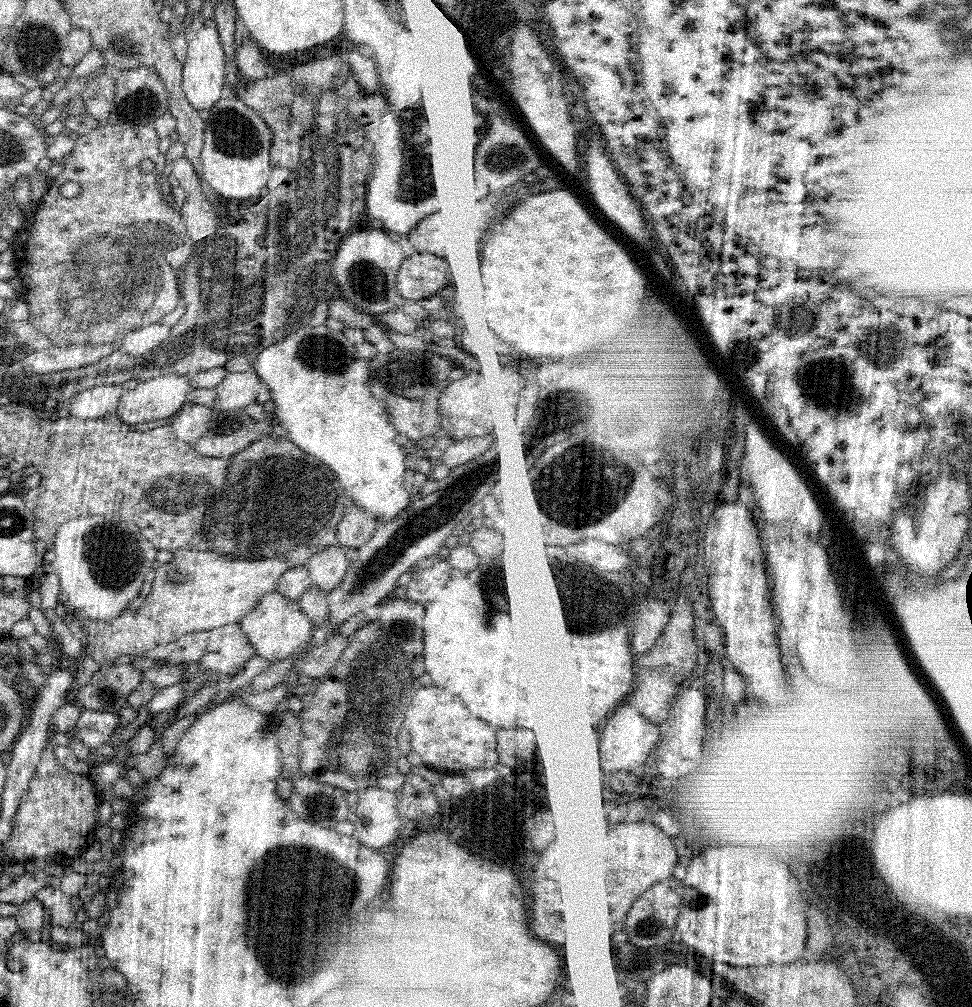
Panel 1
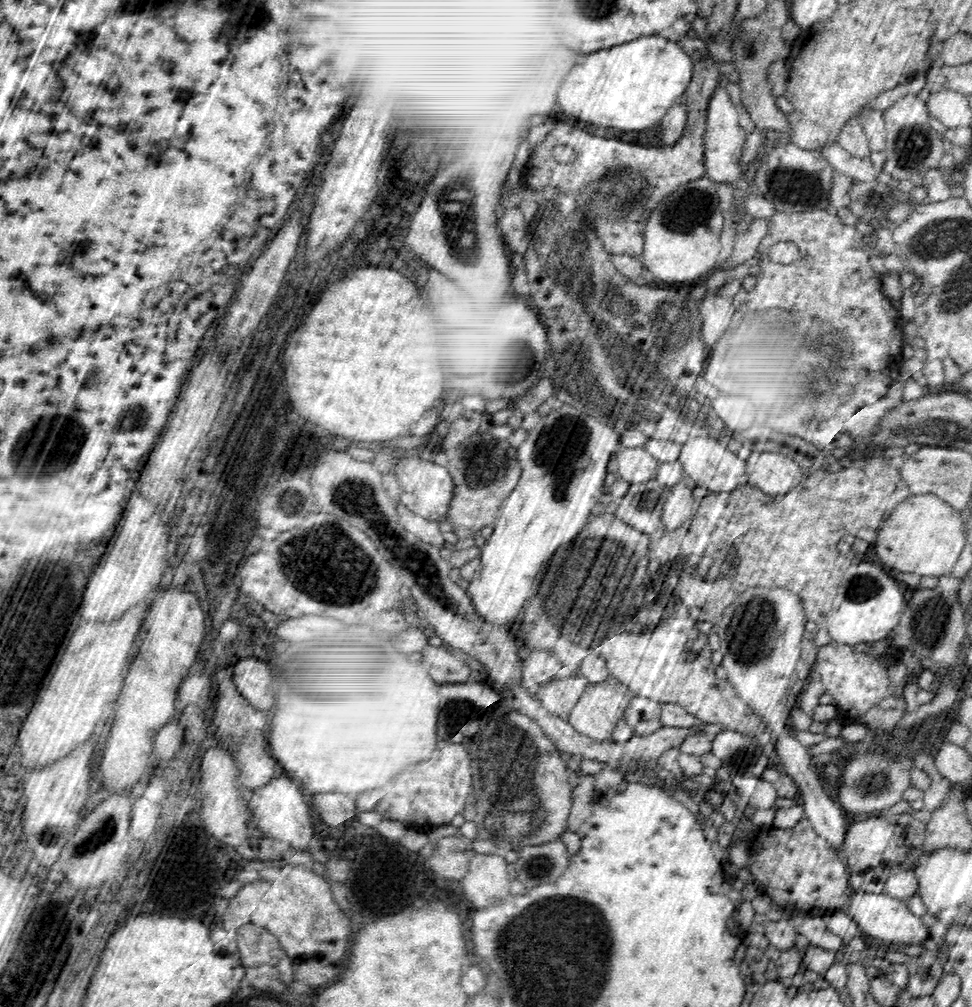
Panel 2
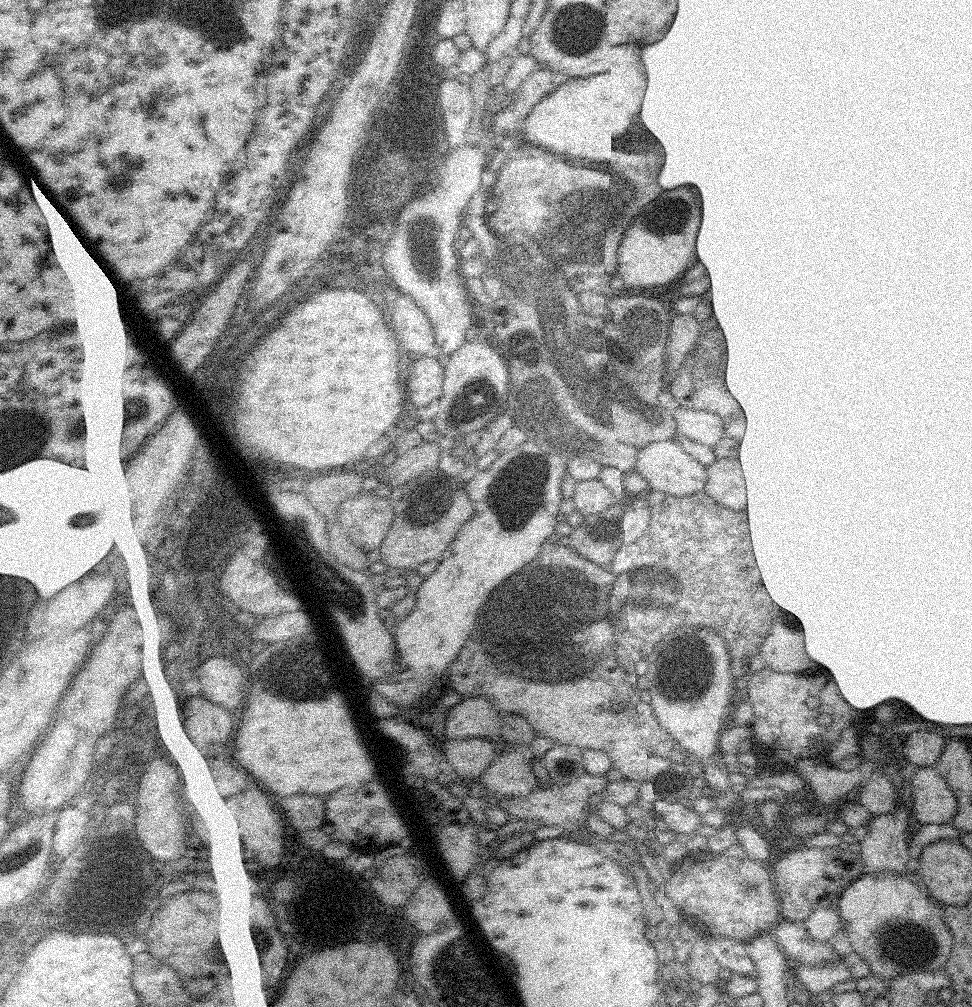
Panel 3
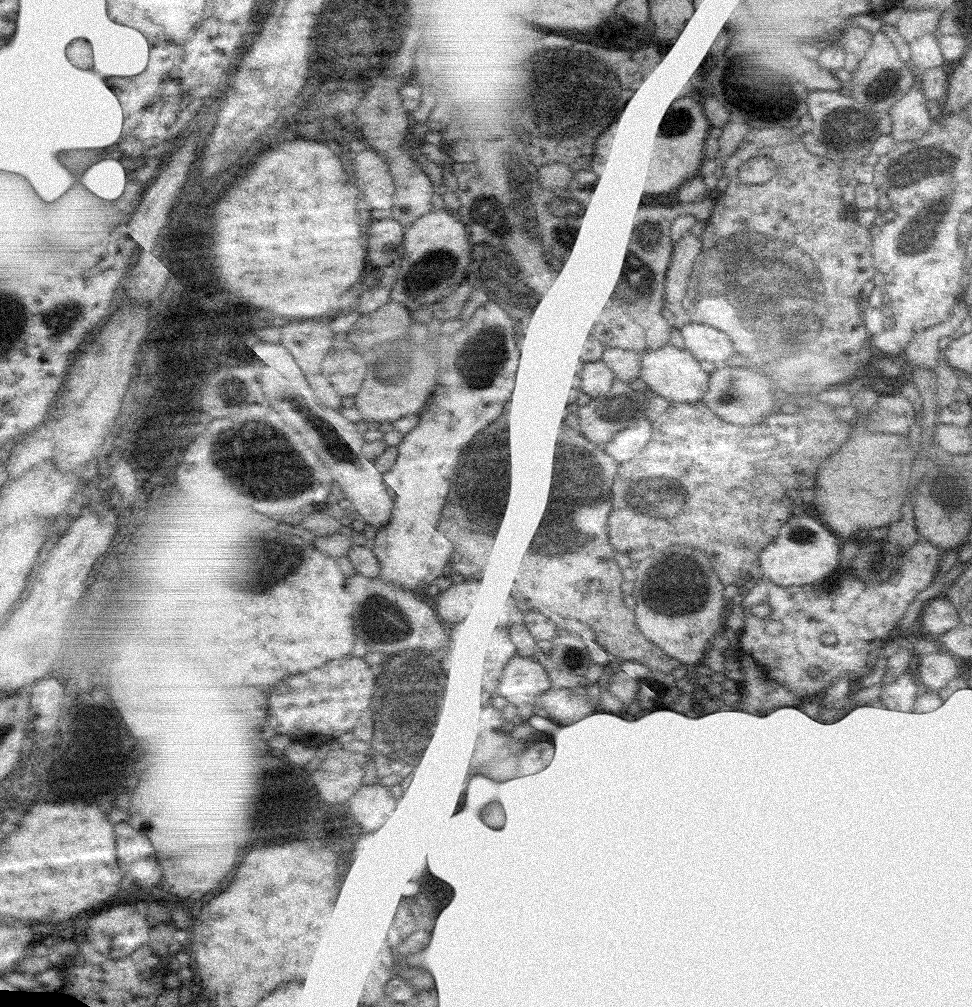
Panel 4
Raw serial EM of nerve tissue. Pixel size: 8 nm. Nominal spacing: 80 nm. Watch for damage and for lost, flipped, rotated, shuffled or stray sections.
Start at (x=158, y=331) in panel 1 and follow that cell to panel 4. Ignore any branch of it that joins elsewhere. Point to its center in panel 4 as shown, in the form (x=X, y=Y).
(x=708, y=344)

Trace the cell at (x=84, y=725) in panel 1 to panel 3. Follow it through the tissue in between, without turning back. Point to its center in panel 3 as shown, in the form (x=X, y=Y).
(x=682, y=820)

